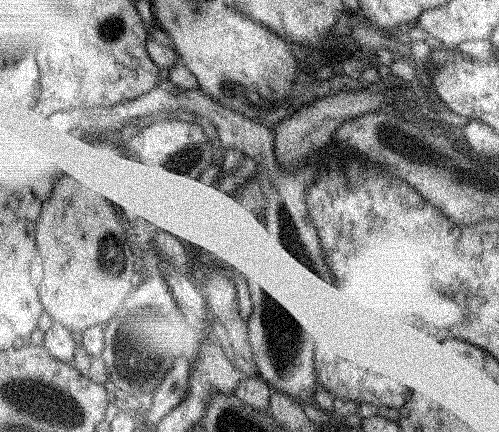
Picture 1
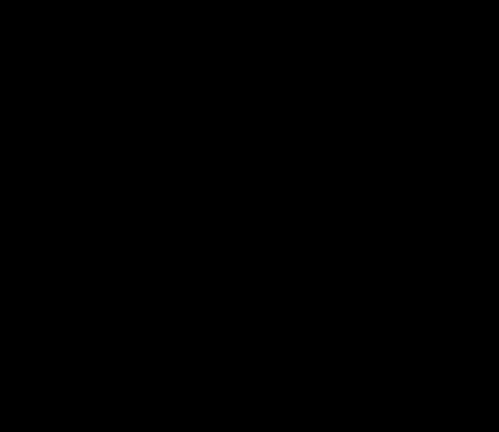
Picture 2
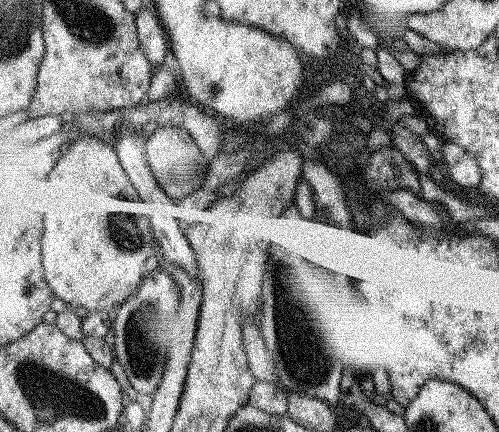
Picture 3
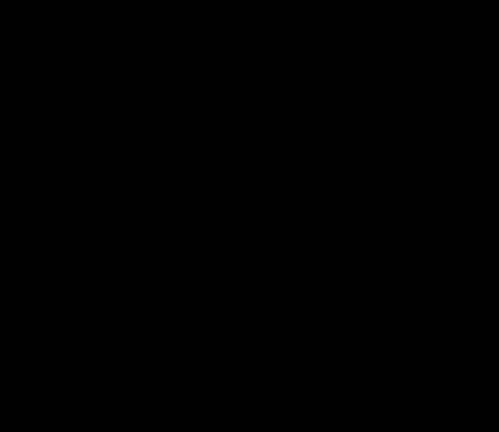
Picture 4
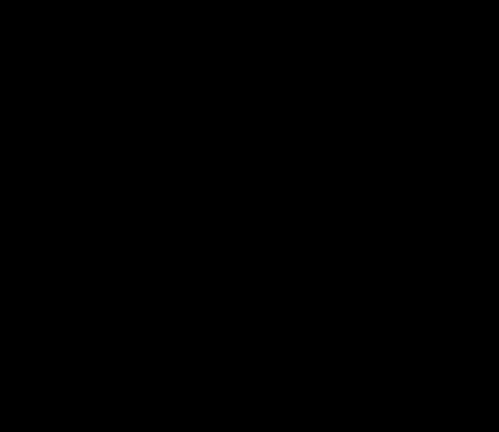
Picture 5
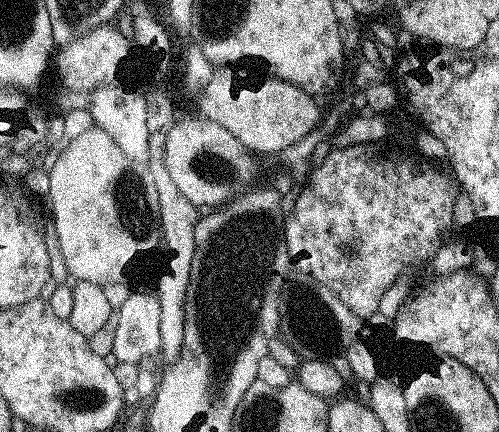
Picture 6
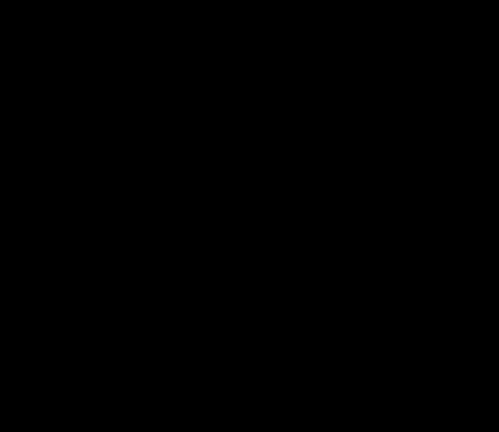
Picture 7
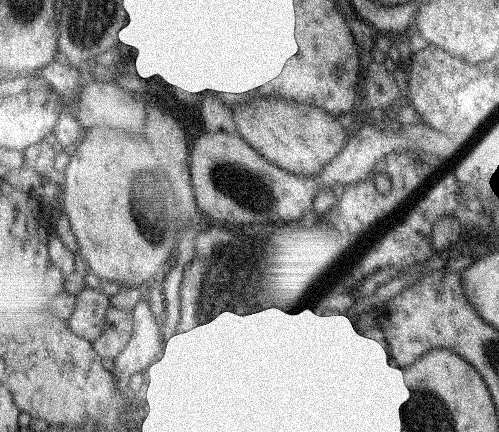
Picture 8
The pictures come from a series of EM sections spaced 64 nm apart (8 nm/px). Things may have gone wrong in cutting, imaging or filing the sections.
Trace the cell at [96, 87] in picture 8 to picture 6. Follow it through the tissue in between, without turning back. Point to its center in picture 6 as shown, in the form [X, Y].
[123, 112]

